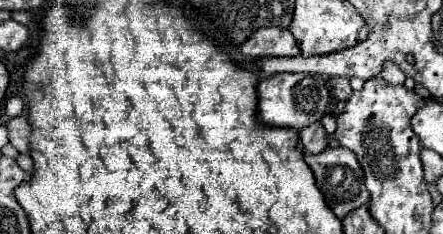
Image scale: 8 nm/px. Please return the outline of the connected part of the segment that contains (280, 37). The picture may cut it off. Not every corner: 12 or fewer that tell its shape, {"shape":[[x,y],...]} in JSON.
{"shape":[[263,27],[241,45],[251,59],[301,53],[289,29]]}

